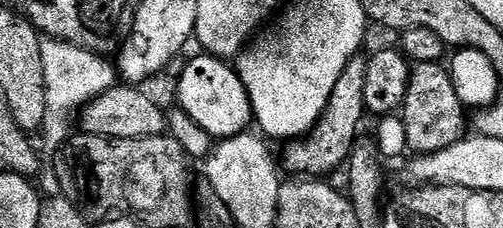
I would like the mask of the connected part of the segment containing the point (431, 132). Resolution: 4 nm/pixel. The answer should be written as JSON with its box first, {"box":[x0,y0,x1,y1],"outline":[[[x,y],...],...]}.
{"box":[399,62,466,155],"outline":[[[419,62],[411,70],[405,105],[399,117],[405,124],[407,147],[418,155],[434,154],[436,150],[451,148],[466,137],[466,107],[455,92],[454,82],[450,80],[448,69],[438,62]]]}

